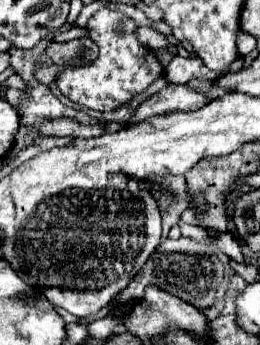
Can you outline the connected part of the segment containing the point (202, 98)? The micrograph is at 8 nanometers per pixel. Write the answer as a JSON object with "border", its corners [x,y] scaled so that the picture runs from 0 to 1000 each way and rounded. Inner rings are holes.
{"border":[[[650,243],[604,278],[550,296],[512,330],[504,354],[542,354],[550,342],[581,342],[673,319],[758,319],[804,296],[812,284],[788,267],[765,267],[719,243]]]}

